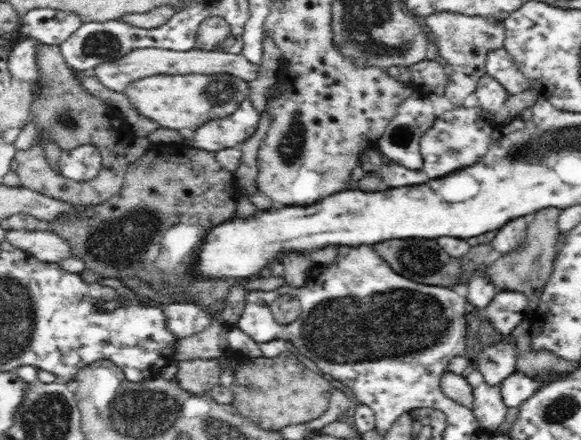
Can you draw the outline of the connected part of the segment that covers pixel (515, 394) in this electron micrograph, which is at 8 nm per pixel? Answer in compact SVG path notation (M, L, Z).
M514 373L505 379L500 387L504 405L510 410L519 408L528 398L543 387L541 378L530 378L522 373Z

